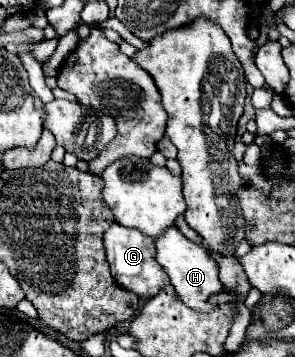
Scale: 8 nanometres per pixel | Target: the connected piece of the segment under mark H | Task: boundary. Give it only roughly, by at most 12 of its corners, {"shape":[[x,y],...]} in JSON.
{"shape":[[177,228],[155,240],[183,304],[211,312],[223,290],[217,260]]}

